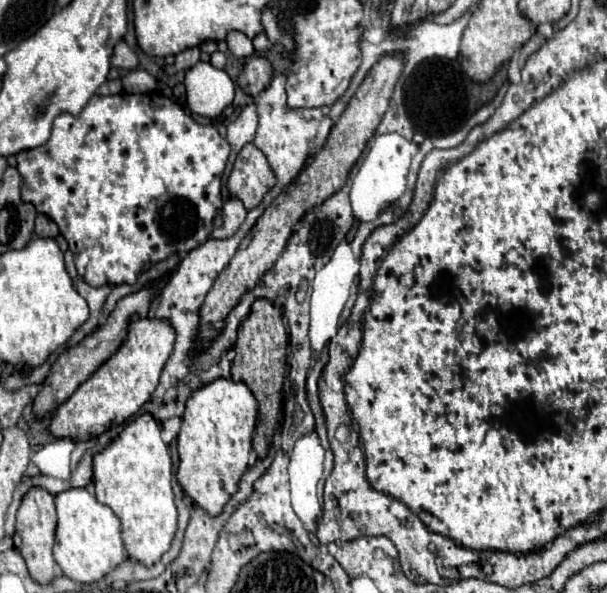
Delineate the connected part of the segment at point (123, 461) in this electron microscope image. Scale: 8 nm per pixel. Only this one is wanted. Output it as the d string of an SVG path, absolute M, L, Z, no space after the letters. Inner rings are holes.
M149 412L129 422L123 428L123 432L105 446L105 450L93 456L95 496L99 502L109 504L111 510L117 514L117 518L121 520L121 538L127 546L129 556L143 562L145 566L153 566L161 558L161 554L169 550L169 544L177 530L177 508L173 502L171 478L173 478L173 464L171 464L169 448L161 440L161 430L159 430L157 420Z

